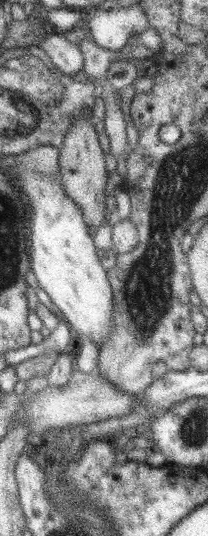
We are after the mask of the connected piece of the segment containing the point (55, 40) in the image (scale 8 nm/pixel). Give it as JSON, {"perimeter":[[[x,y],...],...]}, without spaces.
{"perimeter":[[[47,30],[37,46],[50,58],[58,75],[73,75],[82,70],[82,53],[77,45],[66,40],[62,35]]]}

